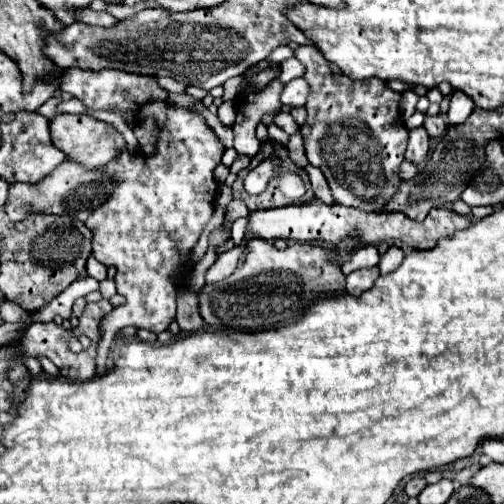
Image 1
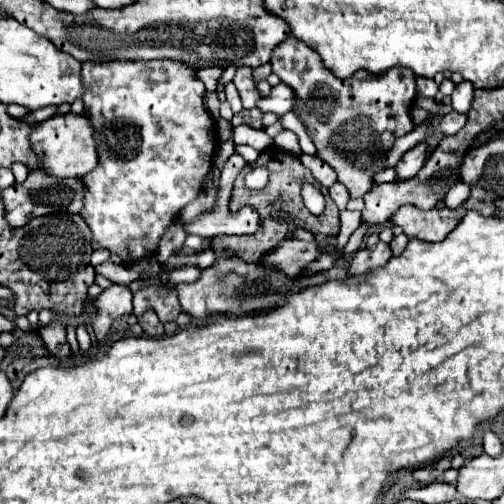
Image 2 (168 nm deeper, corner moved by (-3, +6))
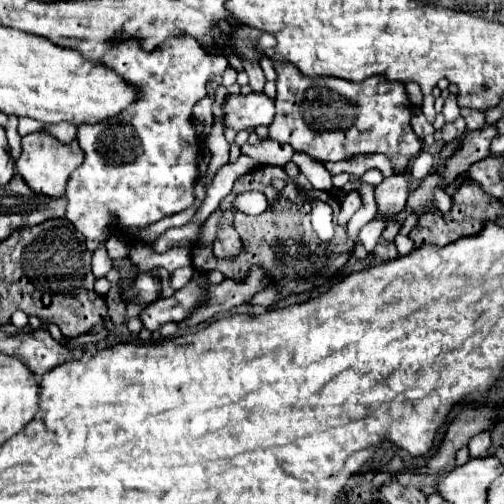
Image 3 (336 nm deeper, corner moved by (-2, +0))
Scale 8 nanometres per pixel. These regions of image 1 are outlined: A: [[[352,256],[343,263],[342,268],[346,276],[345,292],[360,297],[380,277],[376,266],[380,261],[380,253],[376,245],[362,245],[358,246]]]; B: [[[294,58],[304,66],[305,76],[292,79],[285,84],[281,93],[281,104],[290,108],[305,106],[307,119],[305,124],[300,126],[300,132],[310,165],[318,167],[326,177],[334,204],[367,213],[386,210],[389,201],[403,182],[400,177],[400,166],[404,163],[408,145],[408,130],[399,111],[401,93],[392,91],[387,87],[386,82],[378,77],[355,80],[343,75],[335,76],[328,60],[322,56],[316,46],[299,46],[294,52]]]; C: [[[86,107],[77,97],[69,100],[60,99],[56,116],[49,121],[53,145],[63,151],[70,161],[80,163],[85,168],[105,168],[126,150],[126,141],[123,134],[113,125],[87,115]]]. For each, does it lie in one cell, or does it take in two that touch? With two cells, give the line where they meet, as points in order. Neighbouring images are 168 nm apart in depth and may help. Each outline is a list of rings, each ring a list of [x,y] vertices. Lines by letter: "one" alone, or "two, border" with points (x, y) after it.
A: two, border (376, 266), (358, 268), (345, 275)
B: two, border (304, 77), (310, 88), (305, 105)
C: two, border (85, 114), (58, 113), (56, 115)

